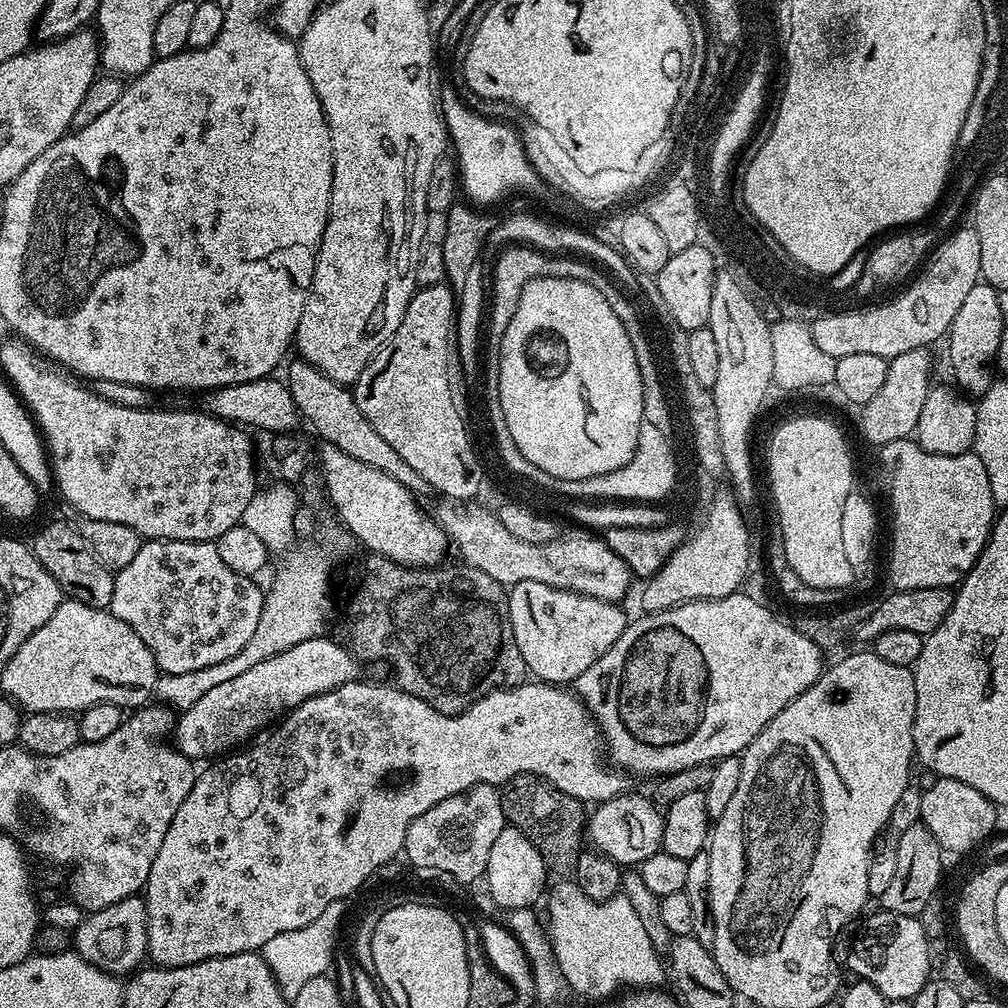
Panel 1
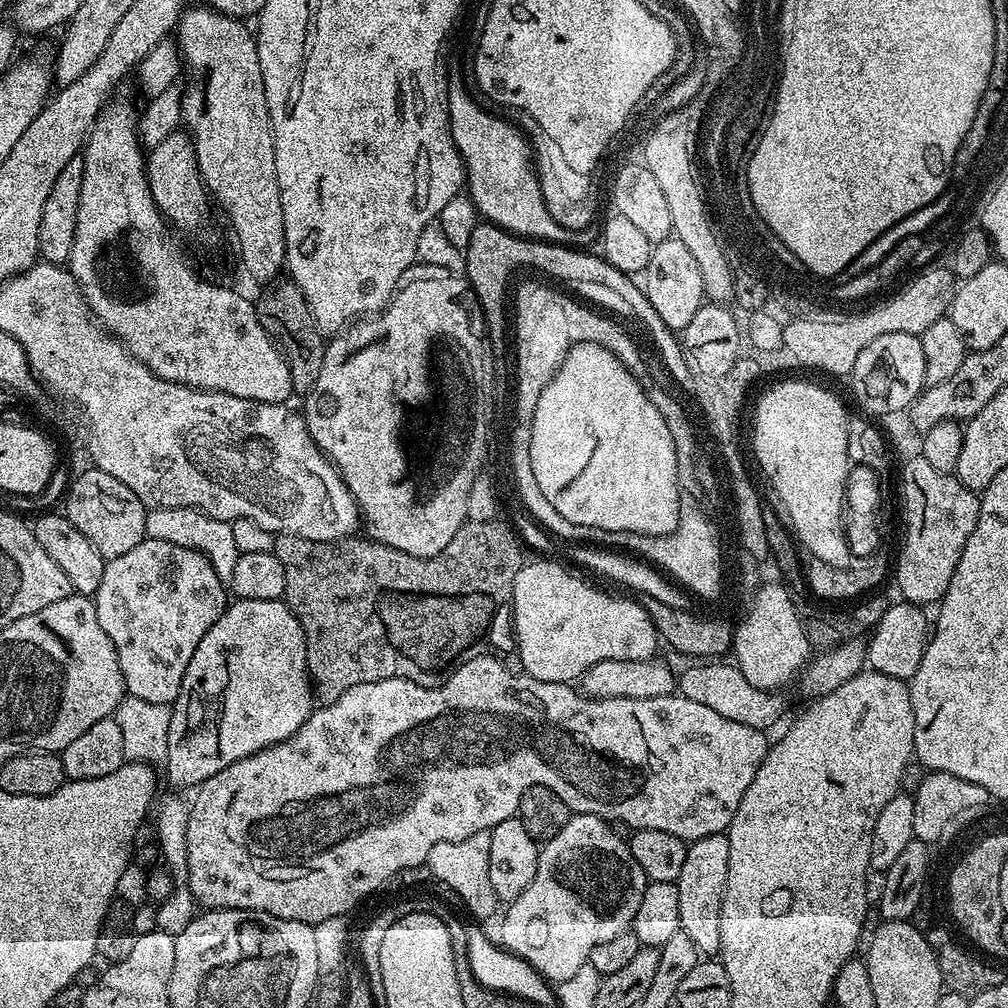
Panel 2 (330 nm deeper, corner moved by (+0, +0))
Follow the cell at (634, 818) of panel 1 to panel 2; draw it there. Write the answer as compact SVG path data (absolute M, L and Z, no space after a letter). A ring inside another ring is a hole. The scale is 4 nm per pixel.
M569 815L566 826L562 826L554 838L543 841L538 870L534 870L530 886L526 886L526 890L522 890L522 894L505 907L508 909L504 917L503 912L499 917L499 943L534 966L534 970L542 973L549 982L572 978L580 967L587 965L594 946L602 946L625 935L631 929L634 914L638 914L638 902L642 902L642 894L650 881L646 874L642 874L642 866L634 862L628 840L612 828L615 827L601 816Z

